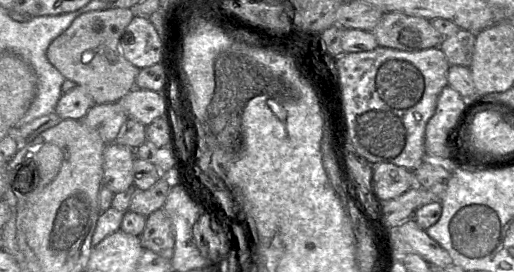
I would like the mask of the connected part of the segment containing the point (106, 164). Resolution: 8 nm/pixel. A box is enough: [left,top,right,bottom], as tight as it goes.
[102,142,135,194]

